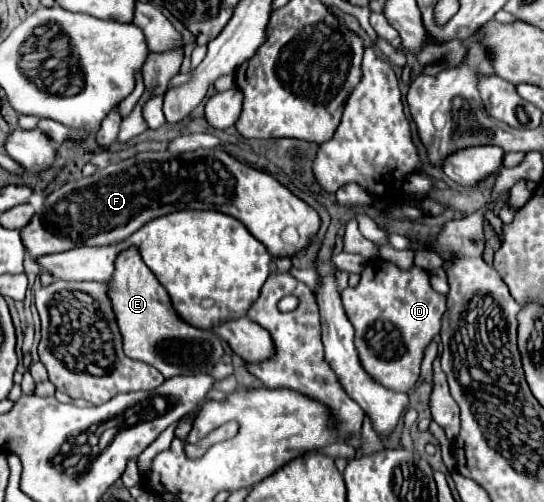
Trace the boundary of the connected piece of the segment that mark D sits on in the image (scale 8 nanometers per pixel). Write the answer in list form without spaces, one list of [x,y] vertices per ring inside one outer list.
[[[385,260],[369,262],[361,272],[361,282],[341,292],[345,314],[355,328],[355,348],[363,370],[389,390],[409,392],[419,380],[423,348],[439,334],[445,300],[431,288],[425,270],[417,266],[401,270]]]

